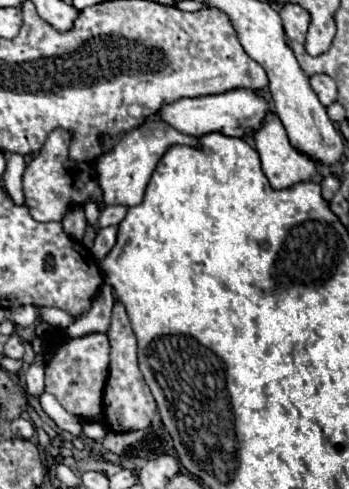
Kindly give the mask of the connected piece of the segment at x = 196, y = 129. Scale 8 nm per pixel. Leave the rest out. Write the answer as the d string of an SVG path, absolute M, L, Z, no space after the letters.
M229 90L225 94L215 96L201 96L201 98L181 98L177 102L165 104L157 116L173 126L175 130L187 134L187 136L203 136L209 132L223 132L225 136L237 136L237 138L251 138L255 134L255 128L263 122L263 116L269 110L269 102L265 102L261 96L257 96L253 90Z

